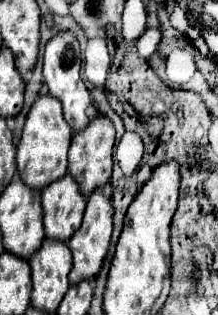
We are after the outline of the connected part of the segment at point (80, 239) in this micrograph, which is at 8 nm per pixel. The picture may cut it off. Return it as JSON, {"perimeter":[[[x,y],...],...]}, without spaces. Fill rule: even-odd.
{"perimeter":[[[95,189],[89,195],[87,201],[87,209],[83,215],[83,223],[81,227],[73,233],[73,237],[67,241],[71,253],[73,253],[73,269],[69,273],[69,283],[75,285],[81,279],[89,279],[95,277],[101,271],[101,263],[103,257],[107,255],[109,249],[109,239],[111,239],[111,231],[113,231],[113,205],[111,205],[111,197],[107,197],[103,193],[103,189]]]}

